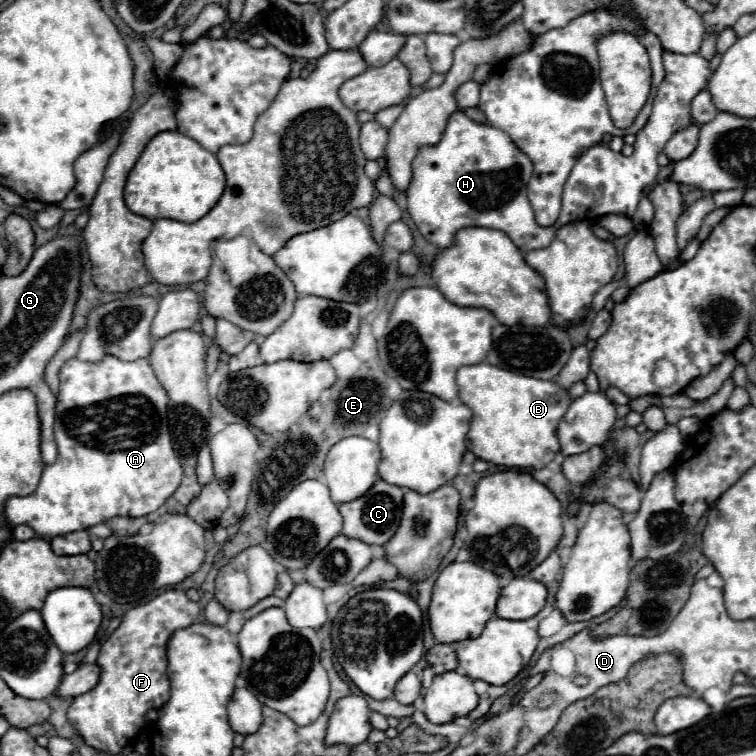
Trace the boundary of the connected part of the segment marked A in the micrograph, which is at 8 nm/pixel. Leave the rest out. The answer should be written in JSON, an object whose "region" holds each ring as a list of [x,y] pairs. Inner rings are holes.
{"region":[[[104,355],[104,359],[100,363],[88,363],[88,361],[80,361],[76,357],[68,359],[62,367],[60,367],[60,393],[58,393],[58,403],[56,403],[56,425],[54,425],[54,435],[56,435],[56,443],[58,443],[58,459],[54,465],[44,467],[40,483],[36,487],[36,491],[28,497],[10,497],[6,501],[6,521],[10,527],[16,525],[30,525],[32,529],[38,529],[38,537],[50,541],[56,535],[64,535],[64,533],[72,533],[72,531],[80,531],[80,529],[88,529],[92,525],[98,523],[106,523],[112,517],[144,517],[154,513],[180,485],[182,479],[182,465],[178,461],[178,457],[174,455],[172,443],[170,443],[170,435],[168,435],[168,413],[166,413],[166,405],[168,405],[168,395],[164,391],[164,387],[160,385],[160,381],[156,379],[150,361],[148,359],[136,359],[136,361],[120,361],[114,355]]]}

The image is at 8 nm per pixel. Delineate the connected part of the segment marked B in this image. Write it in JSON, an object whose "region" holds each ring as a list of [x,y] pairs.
{"region":[[[490,363],[460,367],[456,373],[460,399],[472,409],[468,431],[468,451],[478,459],[502,467],[542,469],[560,451],[556,427],[564,417],[572,397],[556,381],[540,381],[520,373],[500,369]]]}

